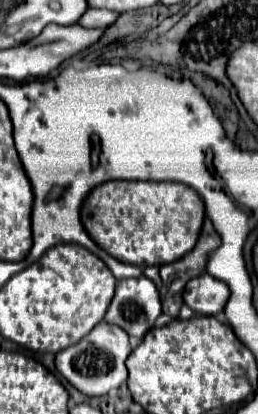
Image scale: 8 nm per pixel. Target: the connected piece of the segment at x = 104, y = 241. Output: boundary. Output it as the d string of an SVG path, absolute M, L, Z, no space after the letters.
M112 180L100 184L82 206L82 224L90 238L110 256L140 268L180 260L196 246L202 222L204 200L194 188L180 182Z

